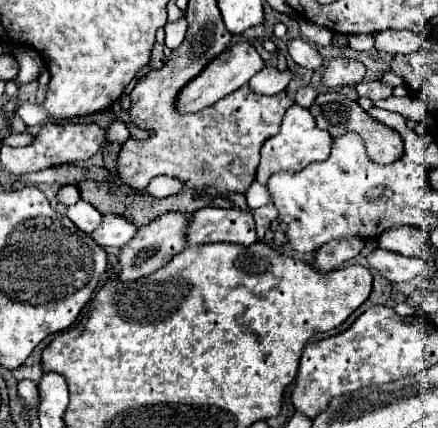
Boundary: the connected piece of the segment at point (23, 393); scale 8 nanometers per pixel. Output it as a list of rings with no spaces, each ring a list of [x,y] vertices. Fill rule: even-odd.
[[[20,381],[18,383],[18,395],[22,397],[22,401],[26,405],[38,403],[38,387],[36,387],[36,383],[32,383],[32,381]]]

